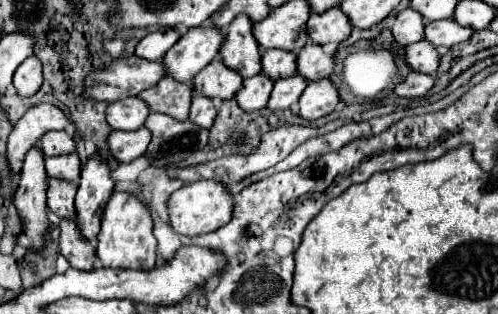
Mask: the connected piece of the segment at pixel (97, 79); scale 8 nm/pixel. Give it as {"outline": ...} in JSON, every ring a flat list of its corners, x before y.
{"outline":[[140,57,116,59,108,69,92,73,86,79,86,97,114,103,128,95,138,95,140,91,154,87,166,69,162,61,148,61]]}

